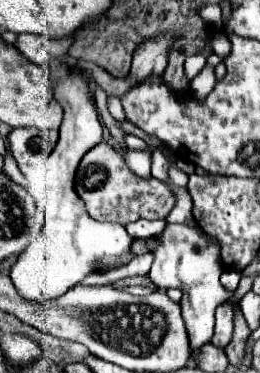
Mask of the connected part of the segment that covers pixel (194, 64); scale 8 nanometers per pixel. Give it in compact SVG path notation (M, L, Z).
M202 54L188 56L188 58L186 58L186 66L184 66L184 68L186 68L186 76L188 76L188 80L192 80L204 64L206 64L206 56L202 56Z

